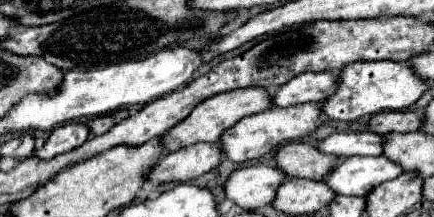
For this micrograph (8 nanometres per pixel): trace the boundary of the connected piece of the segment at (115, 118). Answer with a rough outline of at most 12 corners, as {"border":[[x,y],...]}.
{"border":[[127,110],[109,116],[91,118],[87,122],[93,136],[105,134]]}

